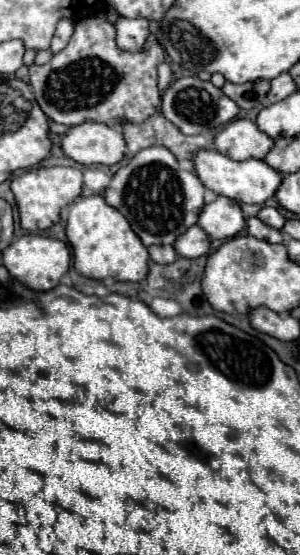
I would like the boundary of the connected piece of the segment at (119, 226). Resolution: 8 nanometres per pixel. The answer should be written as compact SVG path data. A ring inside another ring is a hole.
M80 196L68 206L66 238L74 250L76 272L88 278L140 282L148 274L150 254L146 246L138 240L138 236L134 236L134 230L126 224L126 218L116 208L110 208L102 196Z

